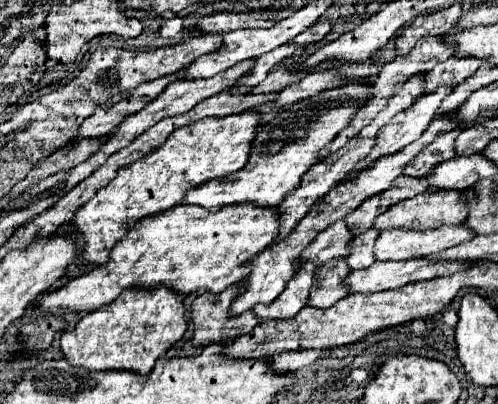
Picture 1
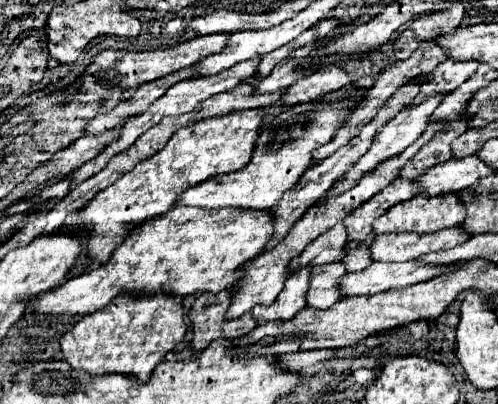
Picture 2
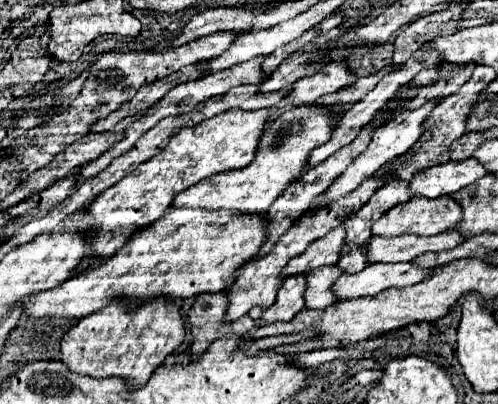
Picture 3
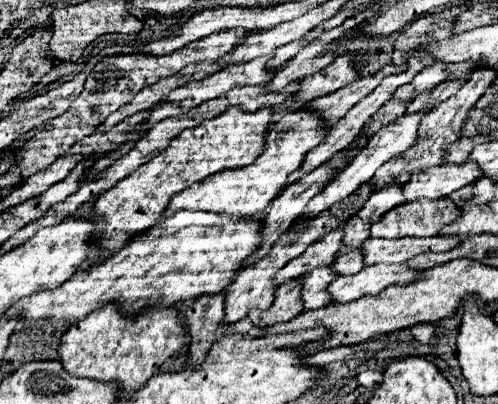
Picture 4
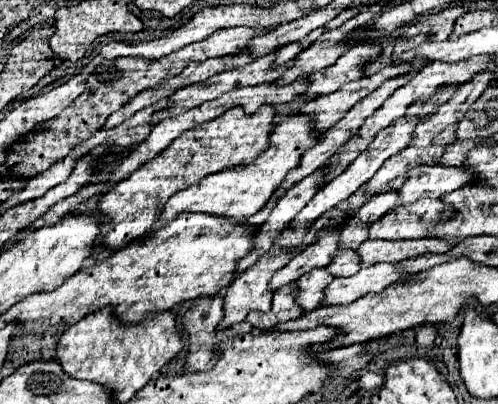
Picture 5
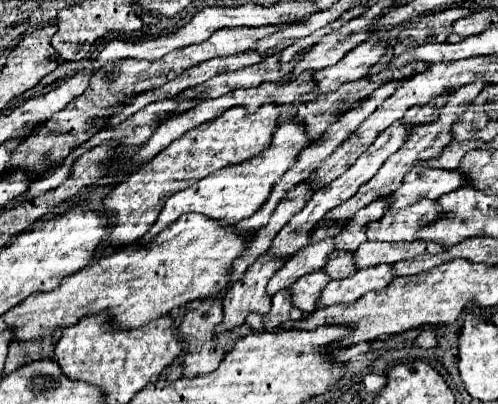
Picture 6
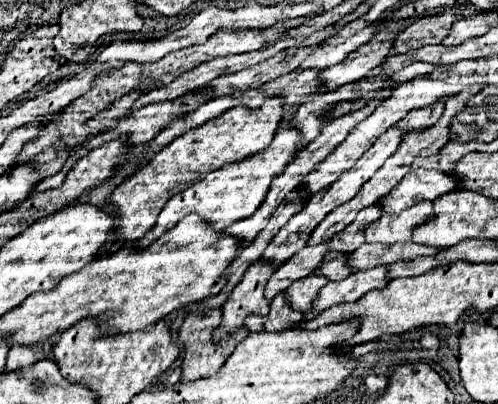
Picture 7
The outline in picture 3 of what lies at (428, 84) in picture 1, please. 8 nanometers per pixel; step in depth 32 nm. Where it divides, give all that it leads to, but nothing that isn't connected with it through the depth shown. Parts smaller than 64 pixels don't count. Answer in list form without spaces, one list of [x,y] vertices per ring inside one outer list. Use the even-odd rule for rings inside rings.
[[[444,62],[440,72],[442,72],[442,78],[440,78],[436,84],[432,84],[432,86],[420,88],[418,96],[412,98],[412,100],[408,100],[408,102],[404,104],[406,110],[420,108],[420,106],[424,106],[428,100],[442,100],[442,98],[446,98],[446,96],[456,94],[456,92],[460,90],[460,86],[466,84],[468,78],[472,76],[474,64],[466,64],[466,68],[462,68],[462,66]]]

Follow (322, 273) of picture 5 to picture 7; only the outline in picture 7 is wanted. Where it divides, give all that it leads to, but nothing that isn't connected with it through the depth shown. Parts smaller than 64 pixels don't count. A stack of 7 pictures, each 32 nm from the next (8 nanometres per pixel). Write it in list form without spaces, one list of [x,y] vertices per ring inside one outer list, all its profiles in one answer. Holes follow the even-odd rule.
[[[306,276],[304,280],[296,280],[296,284],[290,284],[290,288],[286,290],[288,296],[288,304],[292,304],[292,308],[296,312],[310,312],[312,310],[312,300],[316,298],[318,290],[322,286],[328,284],[326,276]]]

